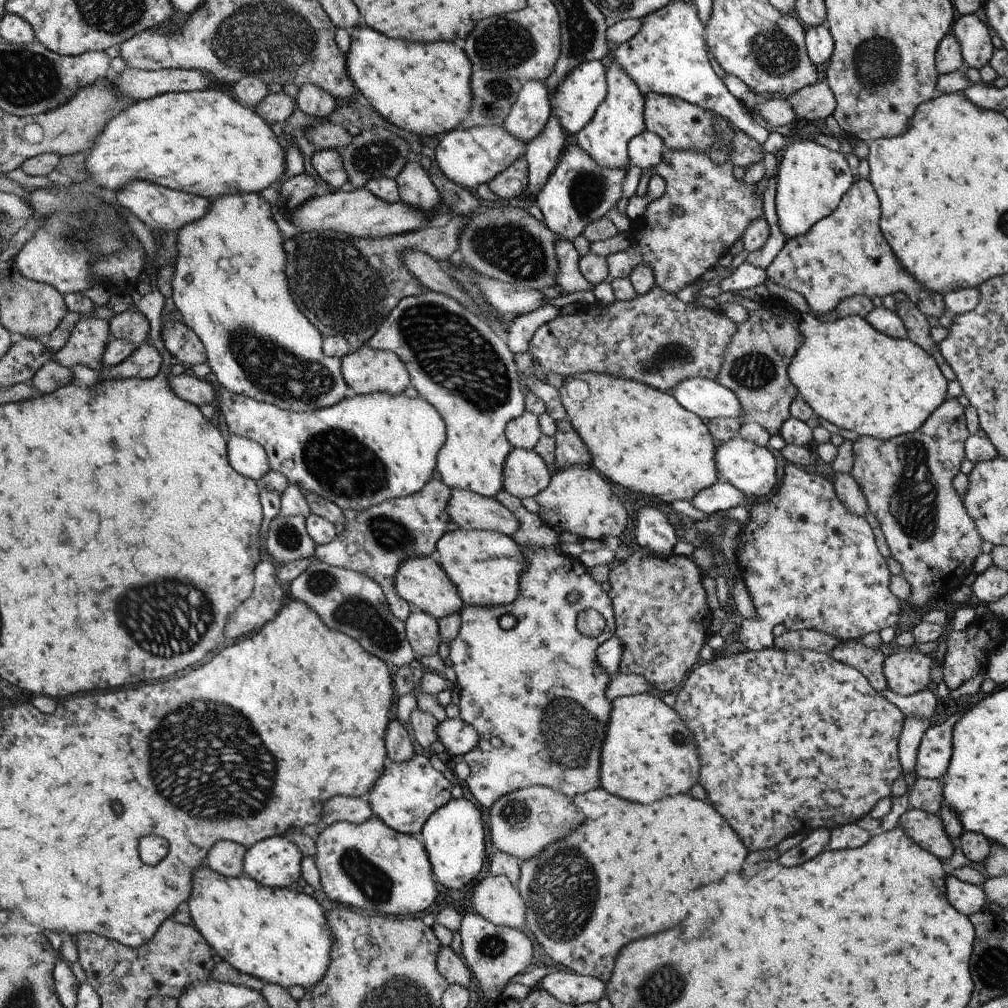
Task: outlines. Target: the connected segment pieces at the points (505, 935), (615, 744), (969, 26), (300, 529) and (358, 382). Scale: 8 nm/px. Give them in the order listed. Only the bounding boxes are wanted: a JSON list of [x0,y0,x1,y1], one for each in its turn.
[[459,911,534,1002],[600,694,700,802],[951,13,996,70],[267,515,318,566],[341,344,410,395]]

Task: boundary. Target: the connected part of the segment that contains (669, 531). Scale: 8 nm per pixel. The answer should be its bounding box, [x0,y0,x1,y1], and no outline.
[635,505,678,557]

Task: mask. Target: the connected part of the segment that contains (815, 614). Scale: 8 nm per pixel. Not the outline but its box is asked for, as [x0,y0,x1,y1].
[735,463,901,651]

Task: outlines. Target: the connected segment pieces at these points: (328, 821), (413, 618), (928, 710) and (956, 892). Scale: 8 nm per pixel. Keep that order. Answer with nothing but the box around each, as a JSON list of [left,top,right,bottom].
[[321,795,373,828],[405,611,441,656],[883,687,936,719],[945,874,988,917]]

